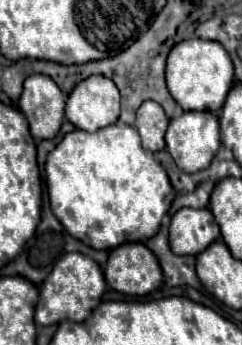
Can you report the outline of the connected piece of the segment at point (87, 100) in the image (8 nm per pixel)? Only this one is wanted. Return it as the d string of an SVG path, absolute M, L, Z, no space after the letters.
M94 75L82 81L68 97L66 119L82 131L98 131L118 121L120 93L110 79Z

